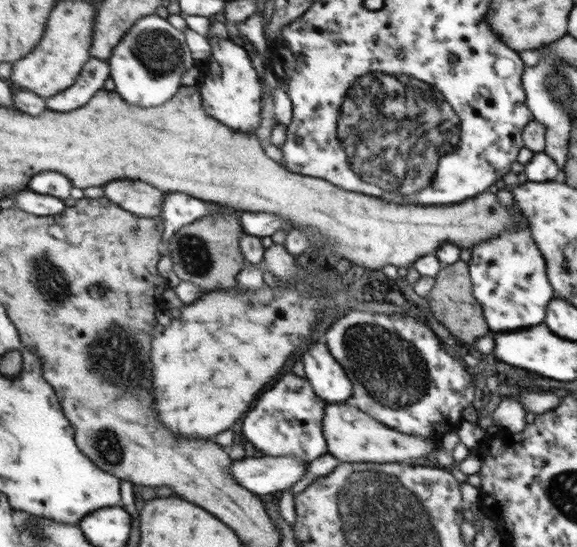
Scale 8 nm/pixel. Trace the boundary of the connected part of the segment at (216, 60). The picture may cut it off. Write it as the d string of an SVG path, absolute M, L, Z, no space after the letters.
M210 38L210 55L205 63L205 73L208 75L197 87L201 96L202 108L216 121L222 122L230 130L248 134L254 132L260 123L260 84L258 75L250 65L246 51L238 44L230 43L226 39Z

